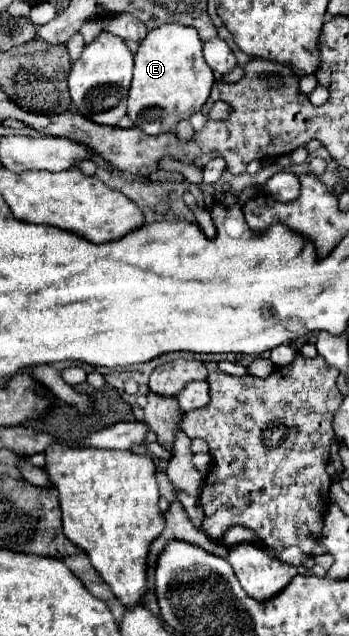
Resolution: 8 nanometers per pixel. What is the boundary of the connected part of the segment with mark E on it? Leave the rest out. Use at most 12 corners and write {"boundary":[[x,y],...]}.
{"boundary":[[162,24],[134,56],[128,116],[188,120],[214,74],[194,28]]}

